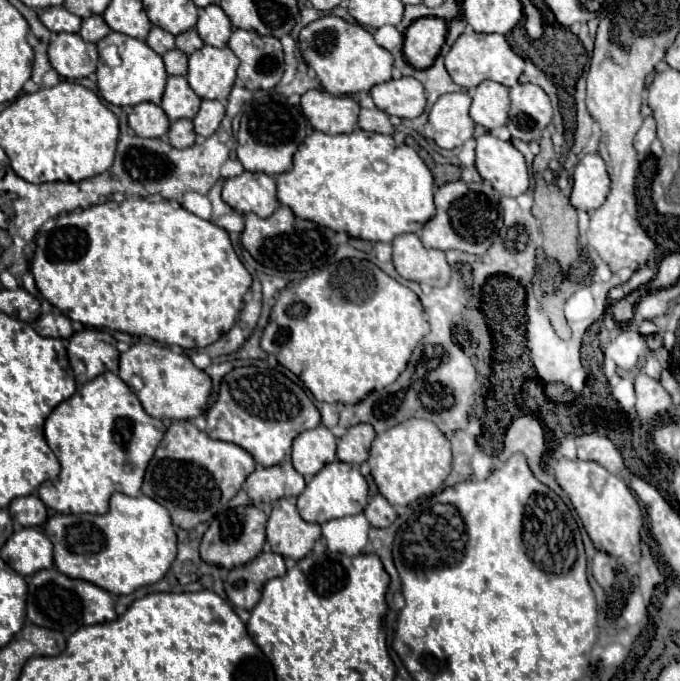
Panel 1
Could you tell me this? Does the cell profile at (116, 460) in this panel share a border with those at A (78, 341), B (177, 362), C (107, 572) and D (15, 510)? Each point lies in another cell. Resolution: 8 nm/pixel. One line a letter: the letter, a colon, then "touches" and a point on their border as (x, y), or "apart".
A: touches (97, 376)
B: touches (139, 399)
C: touches (98, 514)
D: touches (43, 502)

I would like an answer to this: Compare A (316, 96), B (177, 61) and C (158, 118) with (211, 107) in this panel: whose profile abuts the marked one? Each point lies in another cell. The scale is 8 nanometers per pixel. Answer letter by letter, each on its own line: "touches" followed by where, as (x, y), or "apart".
A: apart
B: apart
C: apart

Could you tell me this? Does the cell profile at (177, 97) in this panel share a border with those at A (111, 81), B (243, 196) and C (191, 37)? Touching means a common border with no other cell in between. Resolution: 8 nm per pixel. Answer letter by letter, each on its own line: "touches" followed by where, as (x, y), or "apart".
A: touches (163, 91)
B: apart
C: apart

